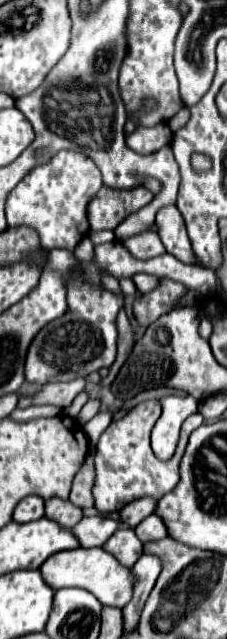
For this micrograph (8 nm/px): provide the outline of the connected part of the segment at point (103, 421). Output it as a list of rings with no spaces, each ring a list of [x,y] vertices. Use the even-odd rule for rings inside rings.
[[[106,411],[106,413],[94,415],[94,417],[84,425],[84,431],[86,431],[86,435],[88,435],[88,441],[90,441],[92,449],[94,449],[96,443],[98,443],[98,435],[104,433],[104,429],[110,425],[110,421],[112,421],[112,413]]]

